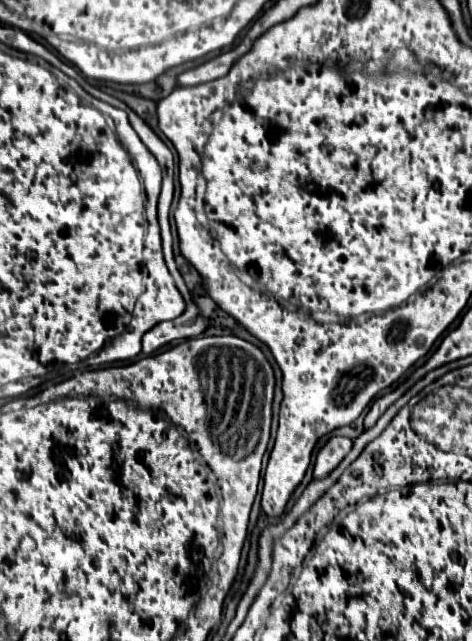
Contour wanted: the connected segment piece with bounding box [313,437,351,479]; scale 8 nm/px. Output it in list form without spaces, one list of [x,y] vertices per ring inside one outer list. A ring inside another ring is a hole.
[[[329,437],[325,445],[319,449],[317,459],[315,459],[315,471],[313,475],[323,479],[329,475],[331,469],[337,467],[337,463],[345,457],[345,453],[351,449],[351,441],[345,437]]]

